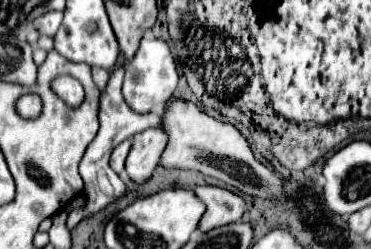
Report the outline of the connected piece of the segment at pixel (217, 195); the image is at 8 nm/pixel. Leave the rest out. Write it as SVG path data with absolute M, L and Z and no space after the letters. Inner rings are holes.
M196 186L194 192L206 204L206 214L198 226L200 232L210 232L218 226L238 222L246 210L246 202L230 190L216 186Z

